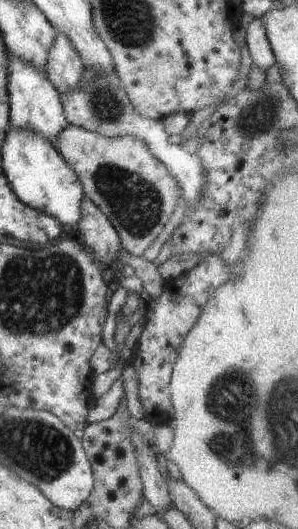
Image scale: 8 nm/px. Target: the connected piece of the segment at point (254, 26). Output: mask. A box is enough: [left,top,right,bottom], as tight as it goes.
[244,18,275,71]

